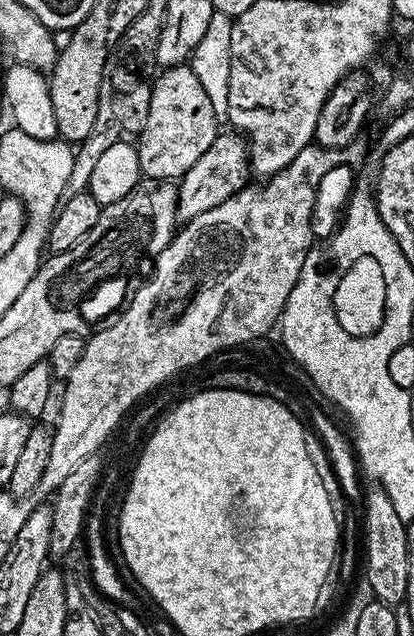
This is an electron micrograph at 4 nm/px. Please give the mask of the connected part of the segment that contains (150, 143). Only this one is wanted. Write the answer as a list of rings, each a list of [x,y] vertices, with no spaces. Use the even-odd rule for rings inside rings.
[[[188,65],[167,67],[157,72],[158,80],[149,88],[150,104],[146,120],[136,139],[139,169],[148,179],[178,181],[220,133],[220,116],[212,109],[200,77]]]

